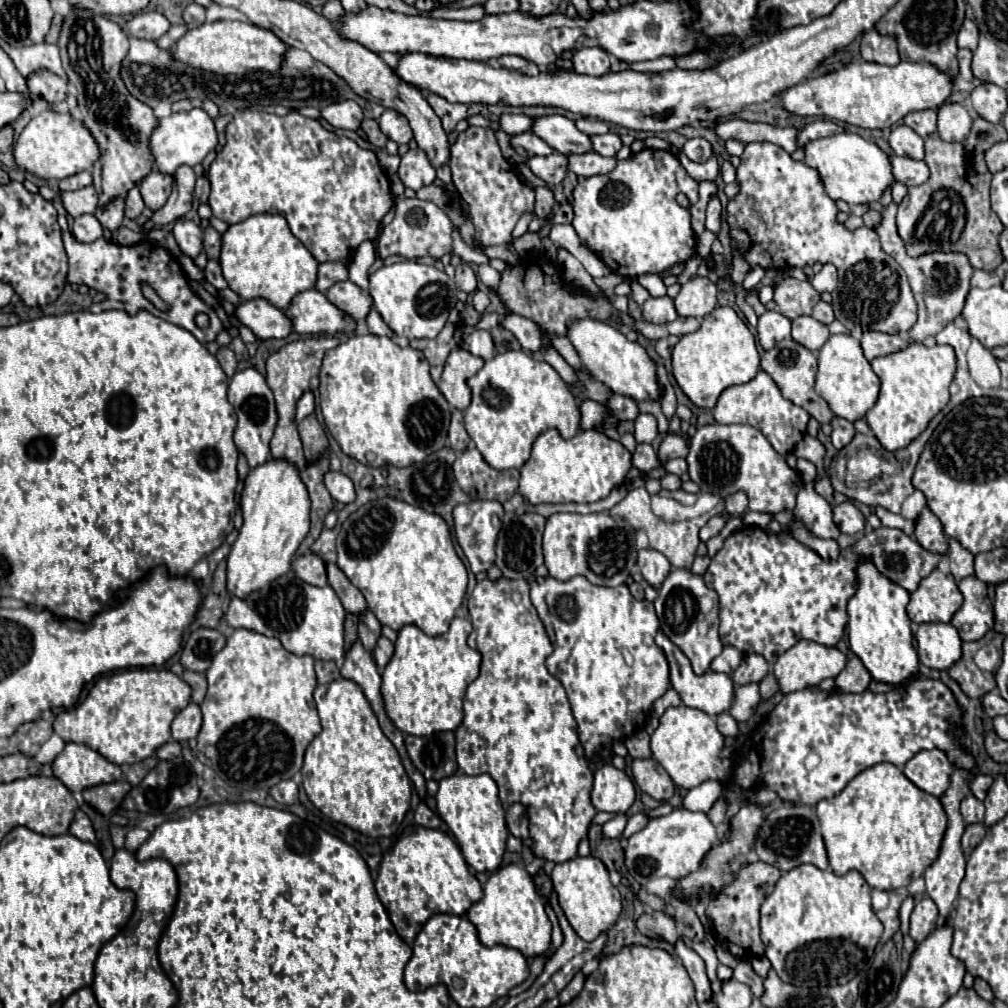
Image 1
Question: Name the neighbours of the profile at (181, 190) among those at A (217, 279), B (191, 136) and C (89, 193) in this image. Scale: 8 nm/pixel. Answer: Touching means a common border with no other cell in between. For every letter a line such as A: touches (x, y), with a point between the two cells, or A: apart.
A: apart
B: touches (184, 164)
C: apart

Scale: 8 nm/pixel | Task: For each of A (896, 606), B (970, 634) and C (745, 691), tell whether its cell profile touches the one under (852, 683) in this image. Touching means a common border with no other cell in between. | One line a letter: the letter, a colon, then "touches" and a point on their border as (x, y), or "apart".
A: touches (864, 665)
B: apart
C: apart

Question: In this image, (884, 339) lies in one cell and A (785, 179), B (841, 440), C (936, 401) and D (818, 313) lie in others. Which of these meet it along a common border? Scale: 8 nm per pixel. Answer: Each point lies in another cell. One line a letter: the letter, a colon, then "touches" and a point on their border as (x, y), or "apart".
A: touches (881, 331)
B: apart
C: touches (890, 352)
D: apart

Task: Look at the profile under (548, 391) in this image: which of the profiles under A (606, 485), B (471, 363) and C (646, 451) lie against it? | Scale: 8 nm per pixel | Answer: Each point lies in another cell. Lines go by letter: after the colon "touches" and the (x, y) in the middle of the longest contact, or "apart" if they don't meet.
A: touches (543, 432)
B: touches (470, 387)
C: apart

